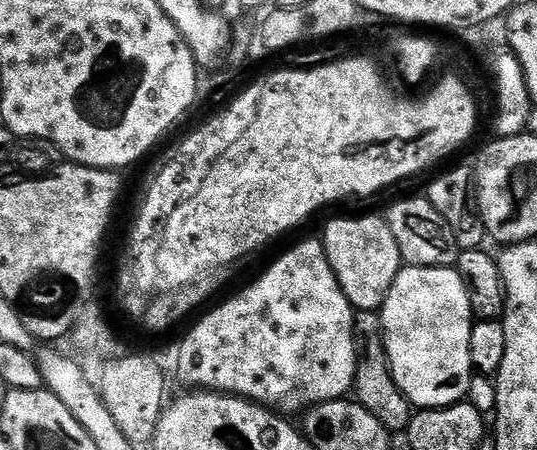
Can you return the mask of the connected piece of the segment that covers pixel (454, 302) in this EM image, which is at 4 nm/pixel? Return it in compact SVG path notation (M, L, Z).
M407 265L396 276L380 311L382 339L386 341L386 355L390 371L403 396L411 407L422 410L442 410L463 401L470 390L470 374L475 373L472 364L472 328L476 315L470 303L470 290L457 269L449 266Z

